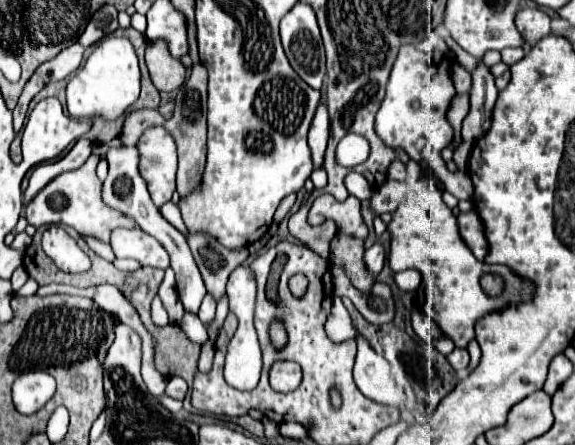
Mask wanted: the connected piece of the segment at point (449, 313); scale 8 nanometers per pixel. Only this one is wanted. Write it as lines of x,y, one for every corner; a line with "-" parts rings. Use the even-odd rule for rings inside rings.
423,177
419,181
415,181
413,185
409,185
407,189
407,197
405,201
399,205
399,209
393,215
393,221
387,225
387,229
391,231
391,249
389,249
389,265
393,271
405,271
405,269
417,269
423,275
425,281
425,289
427,289
427,303
425,303
425,313
441,327
443,333
447,333
453,343
457,347
467,347
467,343
475,337
475,321
479,317
483,317
483,313
491,313
491,309
499,309
499,305
507,305
507,301
519,301
513,299
513,291
515,291
515,281
517,277
511,273
511,269
503,267
503,265
487,265
475,259
473,251
467,247
467,243
463,241
461,233
459,233
459,223
457,217
451,213
451,209
443,203
441,199
441,185
435,177
-
483,275
499,275
503,279
503,291
501,295
489,295
483,287
481,287
481,277

